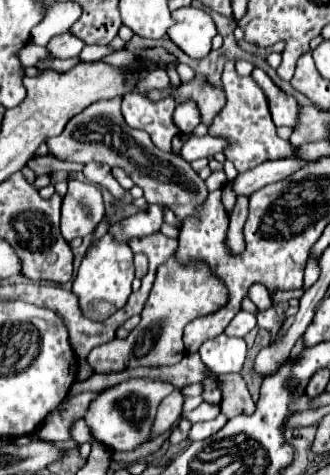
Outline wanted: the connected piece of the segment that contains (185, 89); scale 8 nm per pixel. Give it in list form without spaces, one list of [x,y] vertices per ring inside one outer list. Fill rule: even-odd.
[[[199,73],[199,77],[191,83],[183,83],[179,89],[169,89],[169,91],[151,91],[149,97],[151,99],[159,99],[165,95],[173,95],[173,99],[177,103],[181,103],[183,99],[193,99],[197,103],[197,107],[201,109],[201,121],[205,121],[207,125],[211,123],[211,119],[223,109],[225,105],[225,93],[221,89],[213,89],[205,75]]]

